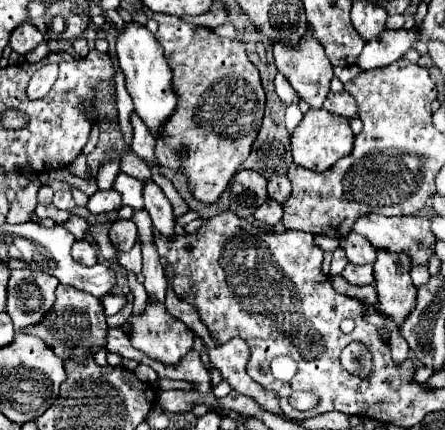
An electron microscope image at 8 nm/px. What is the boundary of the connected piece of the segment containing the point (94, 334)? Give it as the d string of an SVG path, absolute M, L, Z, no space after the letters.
M57 285L57 301L53 303L53 307L49 309L49 313L45 315L45 321L37 323L35 327L27 327L21 329L21 333L29 333L35 335L43 341L47 341L47 345L53 349L53 353L61 359L71 359L75 363L85 363L87 357L97 355L99 347L107 343L107 323L103 317L103 305L101 301L95 301L95 297L91 297L89 293L77 291L71 285Z

